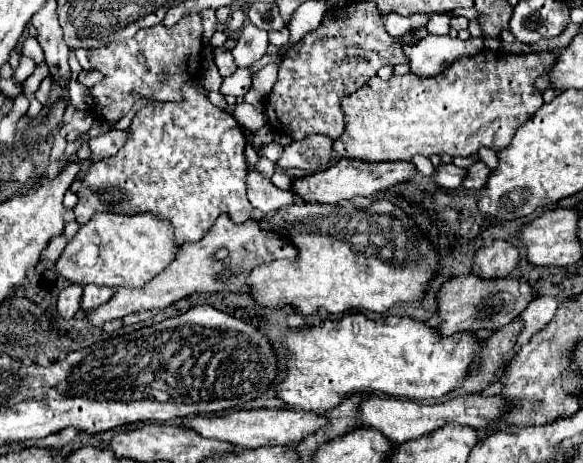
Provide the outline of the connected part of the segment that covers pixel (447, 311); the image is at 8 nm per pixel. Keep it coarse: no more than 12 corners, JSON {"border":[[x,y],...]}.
{"border":[[457,276],[439,292],[439,332],[513,322],[533,298],[511,276]]}

